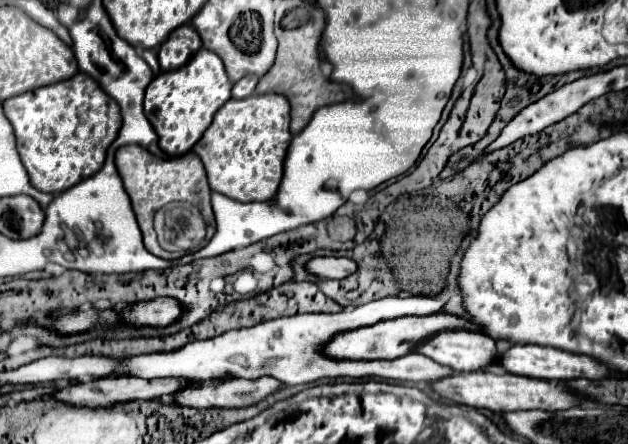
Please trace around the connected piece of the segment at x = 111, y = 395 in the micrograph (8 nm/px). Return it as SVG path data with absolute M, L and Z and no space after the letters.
M119 376L119 378L101 378L101 380L91 380L91 382L81 382L75 386L65 386L61 388L55 396L65 402L75 402L75 406L113 406L115 402L129 402L129 400L153 400L161 396L175 394L179 390L185 390L193 380L187 378L135 378L135 376Z

